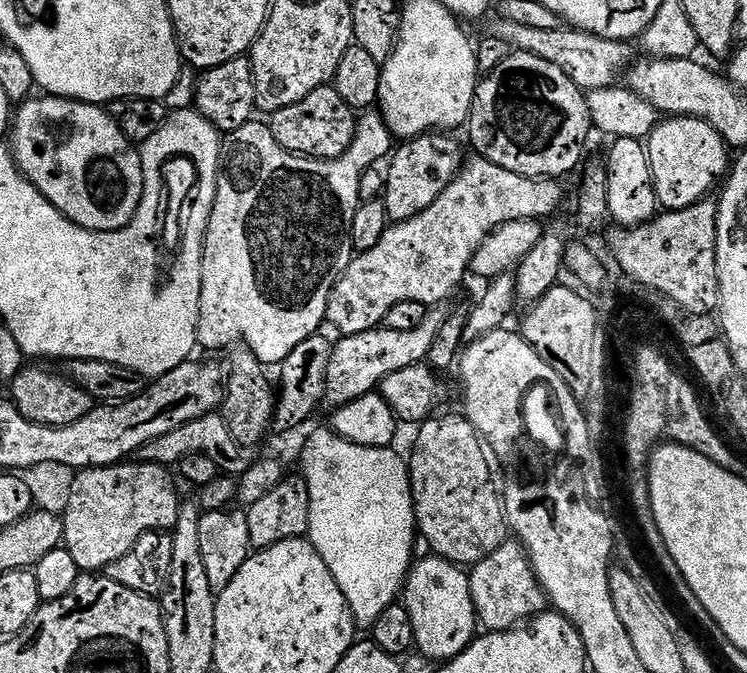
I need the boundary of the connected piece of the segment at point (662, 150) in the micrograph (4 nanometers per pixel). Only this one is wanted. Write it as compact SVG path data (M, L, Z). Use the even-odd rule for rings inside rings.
M669 115L651 129L650 135L648 156L654 162L650 166L653 183L657 195L668 194L671 209L685 210L729 175L730 146L724 135L703 116Z

